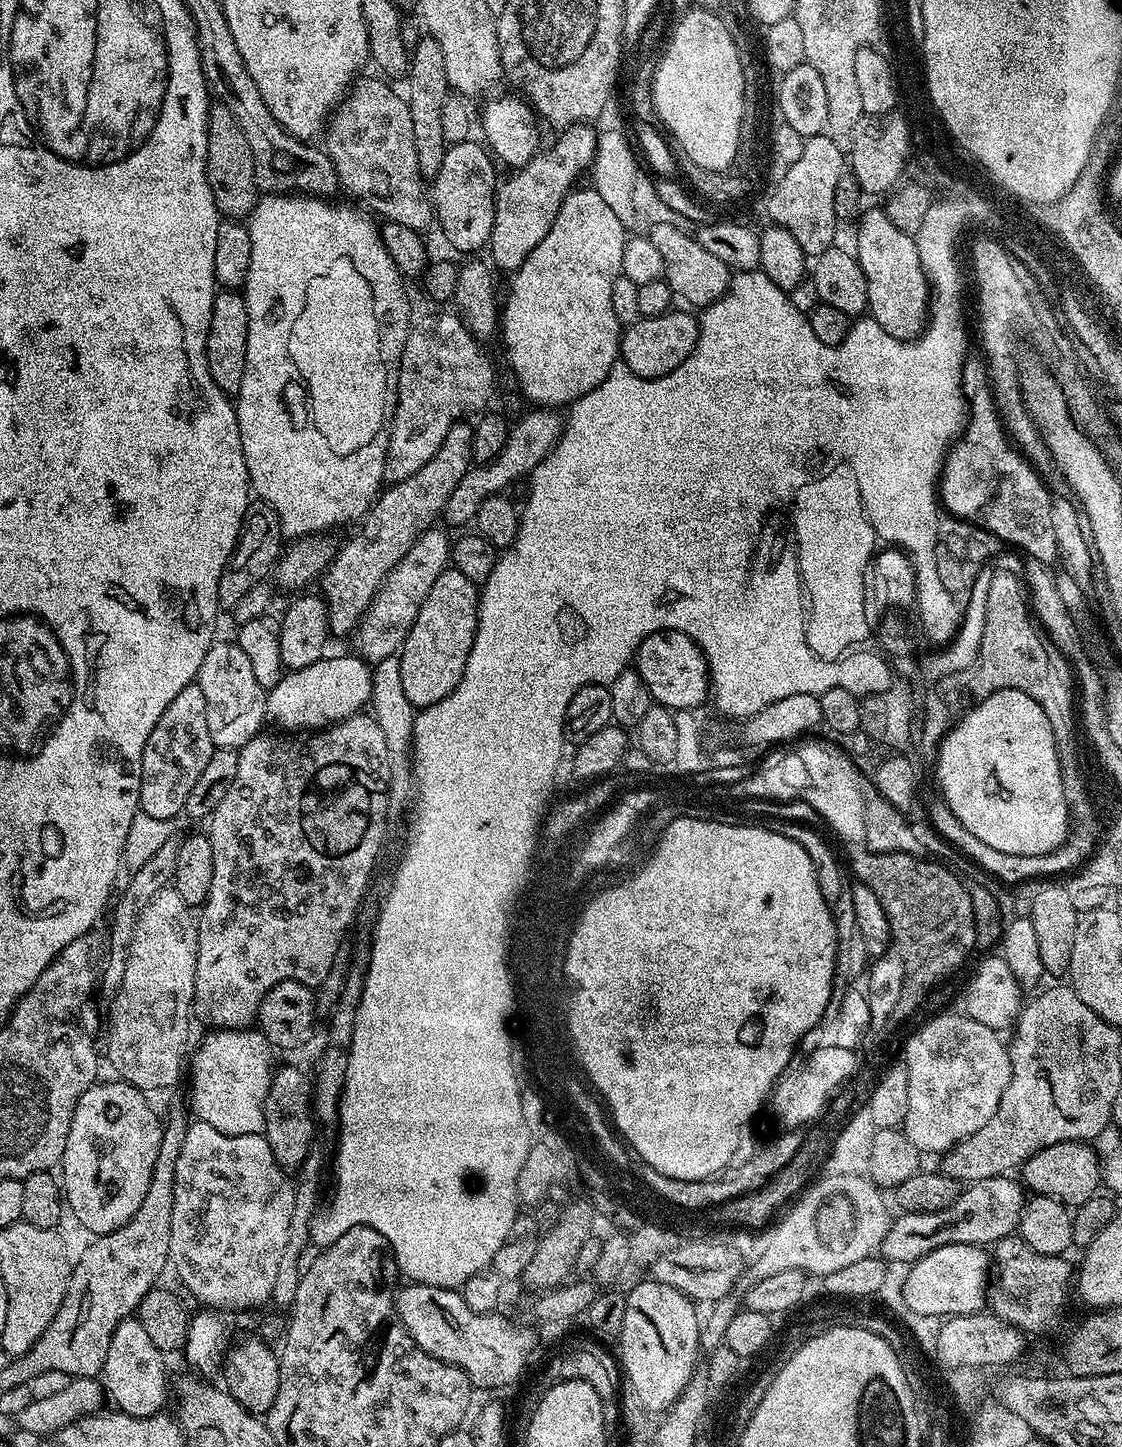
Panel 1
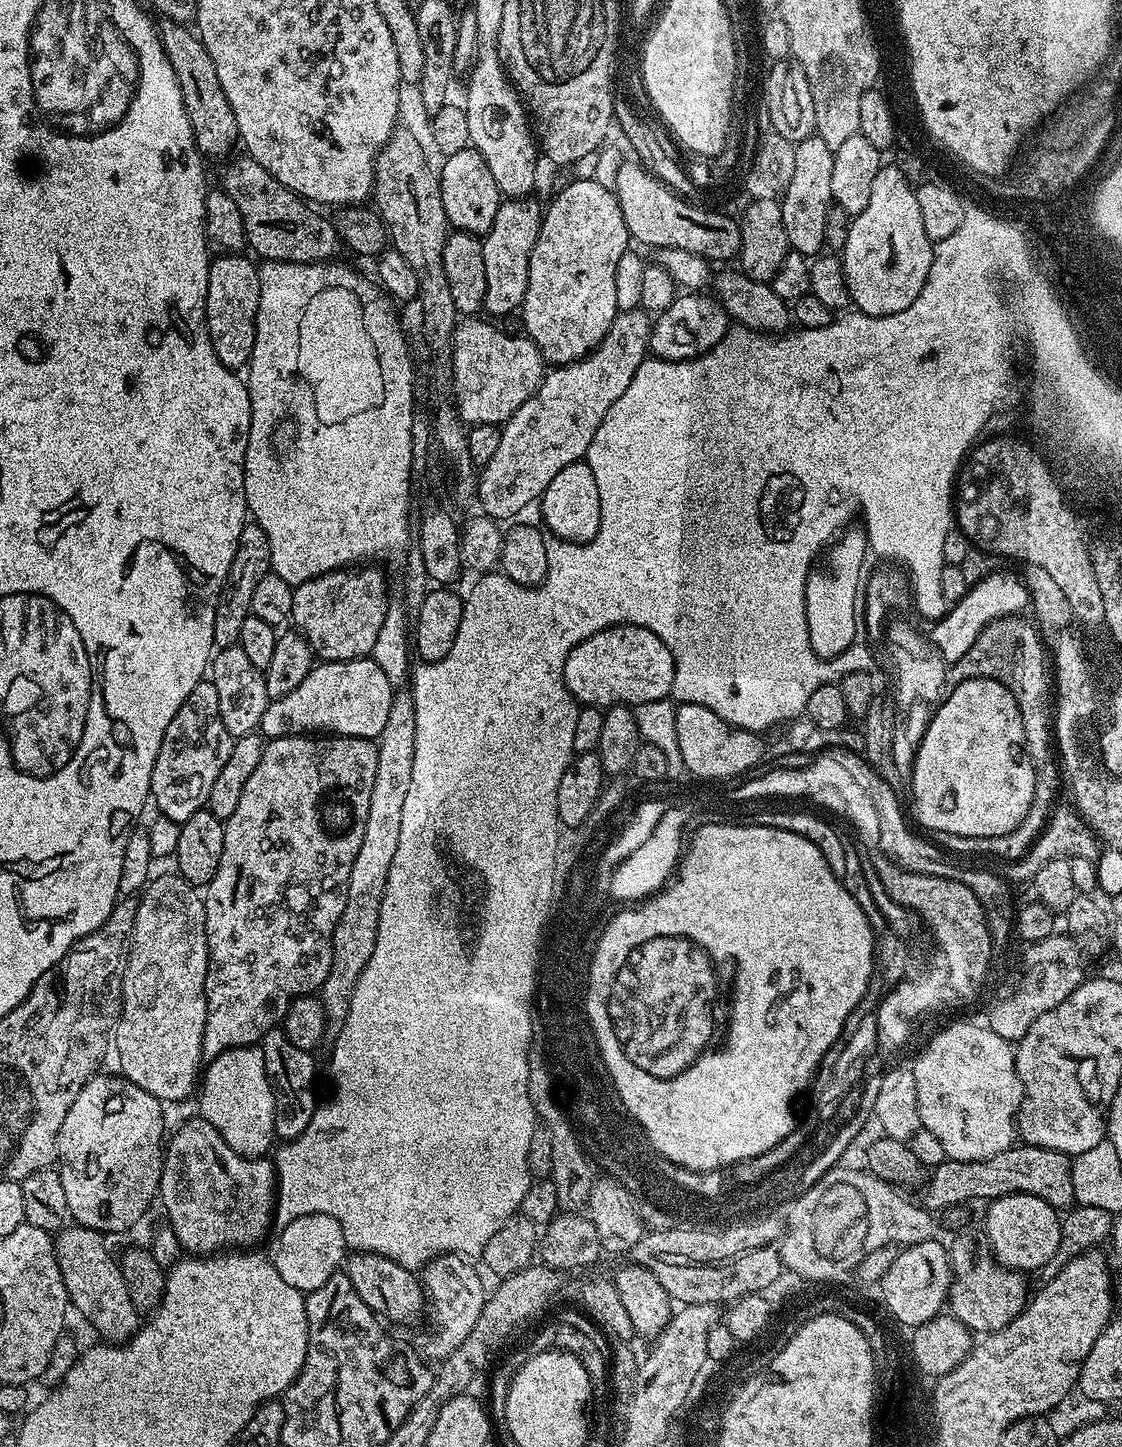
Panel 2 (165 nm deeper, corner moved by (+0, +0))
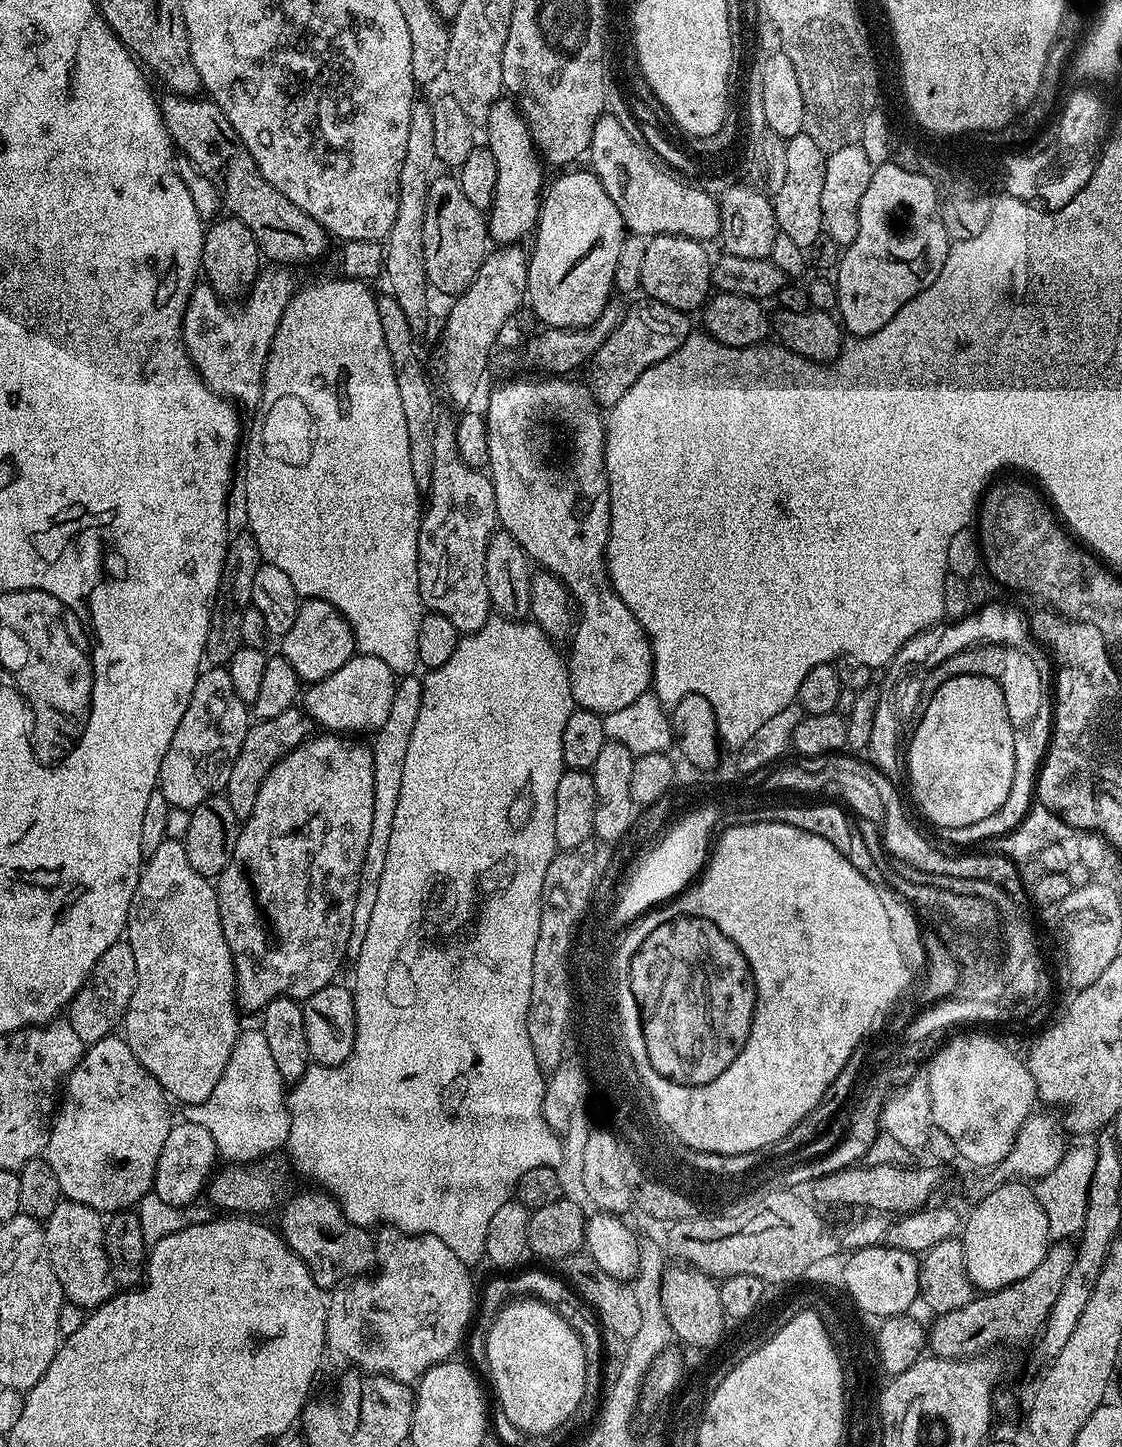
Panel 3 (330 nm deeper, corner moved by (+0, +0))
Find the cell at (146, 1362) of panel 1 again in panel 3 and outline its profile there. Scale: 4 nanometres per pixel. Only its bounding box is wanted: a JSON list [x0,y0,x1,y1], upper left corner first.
[43,1198,114,1310]

